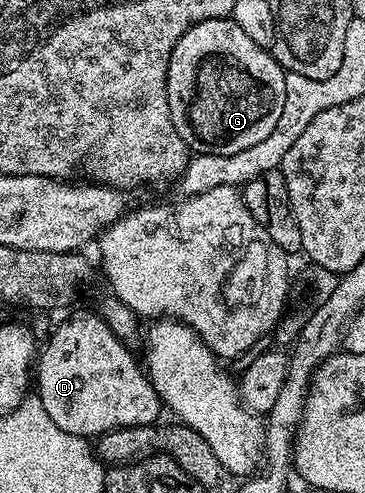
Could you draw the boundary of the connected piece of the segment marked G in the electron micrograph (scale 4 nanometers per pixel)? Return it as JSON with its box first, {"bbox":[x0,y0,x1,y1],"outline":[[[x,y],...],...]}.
{"bbox":[168,17,286,156],"outline":[[[231,17],[202,20],[191,26],[178,40],[178,44],[168,58],[168,103],[174,112],[185,110],[188,113],[188,126],[192,129],[193,136],[204,145],[201,147],[206,148],[207,153],[223,154],[225,156],[237,154],[246,148],[254,148],[254,144],[266,140],[266,136],[270,136],[270,132],[274,132],[278,116],[282,115],[286,70],[280,67],[268,54],[271,53],[265,47],[254,44],[254,40],[250,40],[250,36],[246,36],[246,32],[242,32],[242,28],[238,28],[238,24],[233,22]]]}

